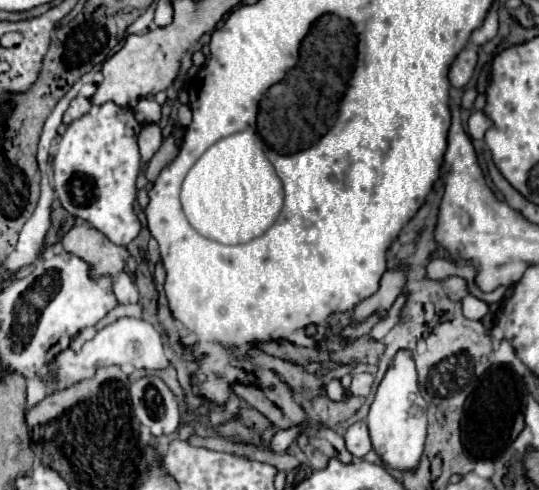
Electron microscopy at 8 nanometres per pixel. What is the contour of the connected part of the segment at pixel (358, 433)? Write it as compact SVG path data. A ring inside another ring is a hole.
M356 422L352 424L346 434L344 434L344 440L346 440L346 448L352 452L352 456L356 458L364 458L370 450L372 450L372 442L370 442L370 436L368 436L368 428L364 422Z

